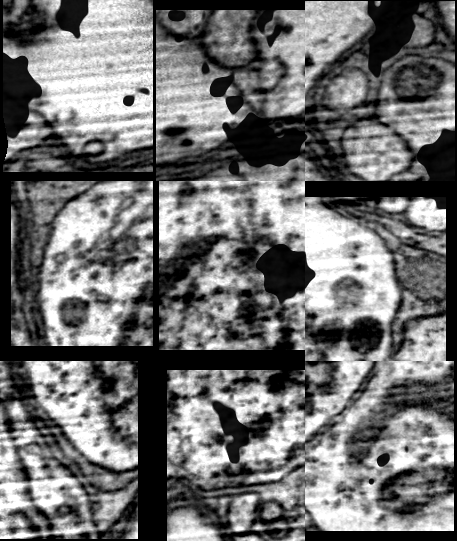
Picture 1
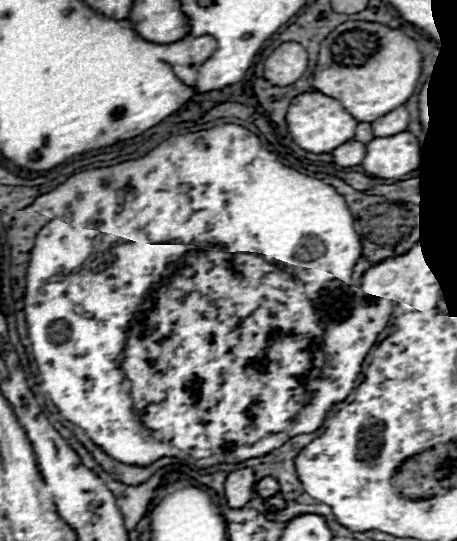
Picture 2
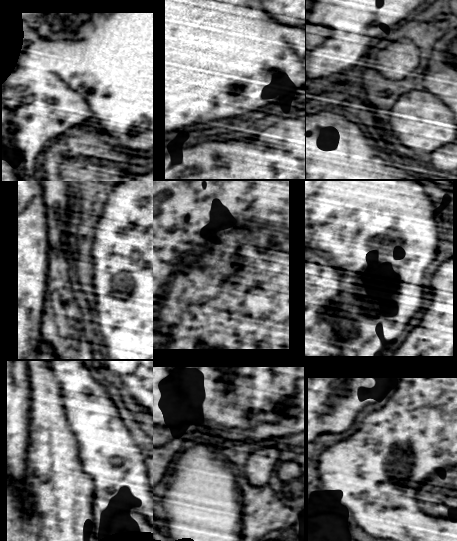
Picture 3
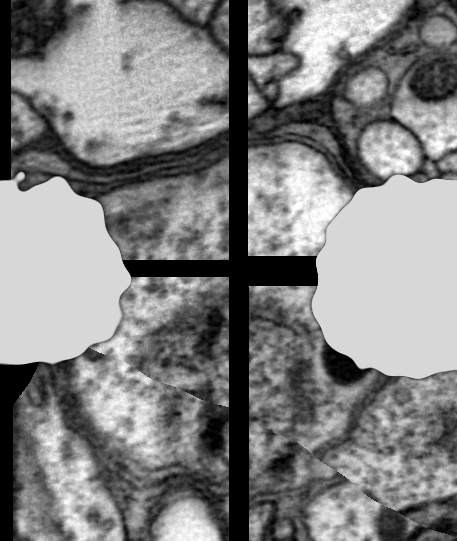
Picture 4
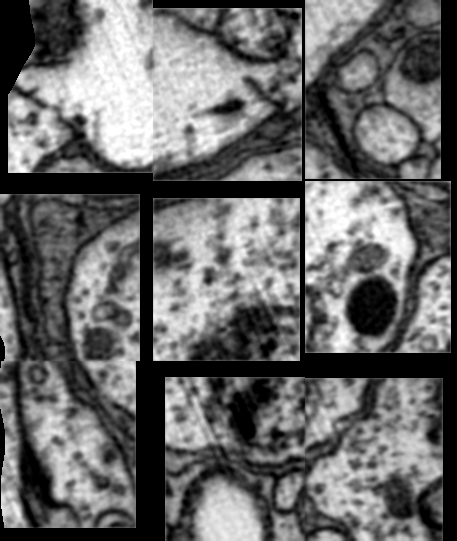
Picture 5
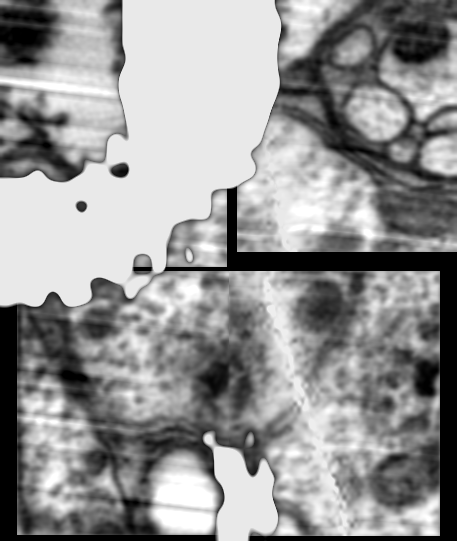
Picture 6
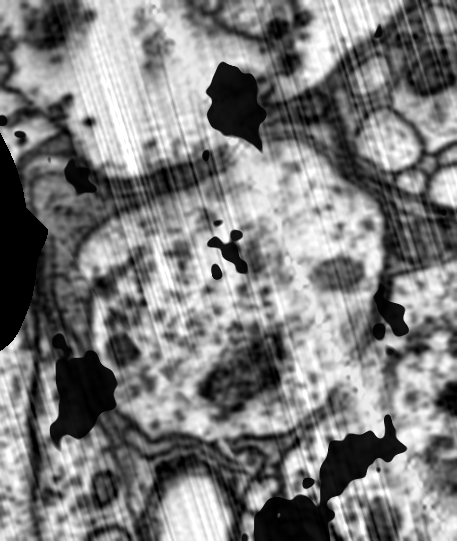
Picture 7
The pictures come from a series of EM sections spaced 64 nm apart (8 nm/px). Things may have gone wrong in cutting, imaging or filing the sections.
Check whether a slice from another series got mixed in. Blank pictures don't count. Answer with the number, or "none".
none

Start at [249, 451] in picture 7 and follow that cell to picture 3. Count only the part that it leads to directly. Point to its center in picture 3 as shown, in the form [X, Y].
[263, 462]

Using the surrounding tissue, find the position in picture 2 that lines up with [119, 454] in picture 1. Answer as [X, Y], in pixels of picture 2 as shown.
[142, 457]

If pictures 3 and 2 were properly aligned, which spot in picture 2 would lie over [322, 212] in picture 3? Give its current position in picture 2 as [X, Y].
[236, 225]

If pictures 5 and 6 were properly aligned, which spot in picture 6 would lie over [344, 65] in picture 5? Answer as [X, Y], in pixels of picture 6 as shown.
[340, 43]

